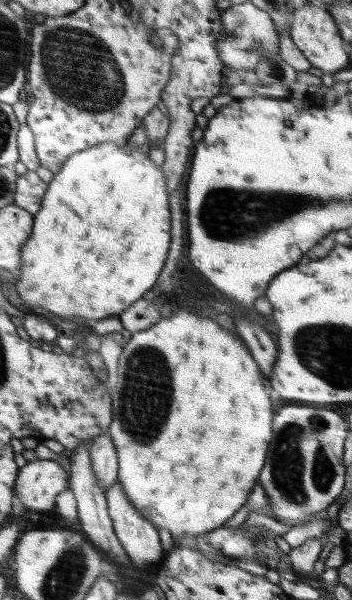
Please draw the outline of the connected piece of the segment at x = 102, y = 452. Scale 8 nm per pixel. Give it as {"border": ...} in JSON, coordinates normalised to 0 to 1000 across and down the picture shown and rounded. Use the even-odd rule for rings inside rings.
{"border":[[[301,720],[267,732],[253,743],[253,752],[264,780],[278,790],[293,817],[321,812],[335,797],[335,765],[313,723]]]}

